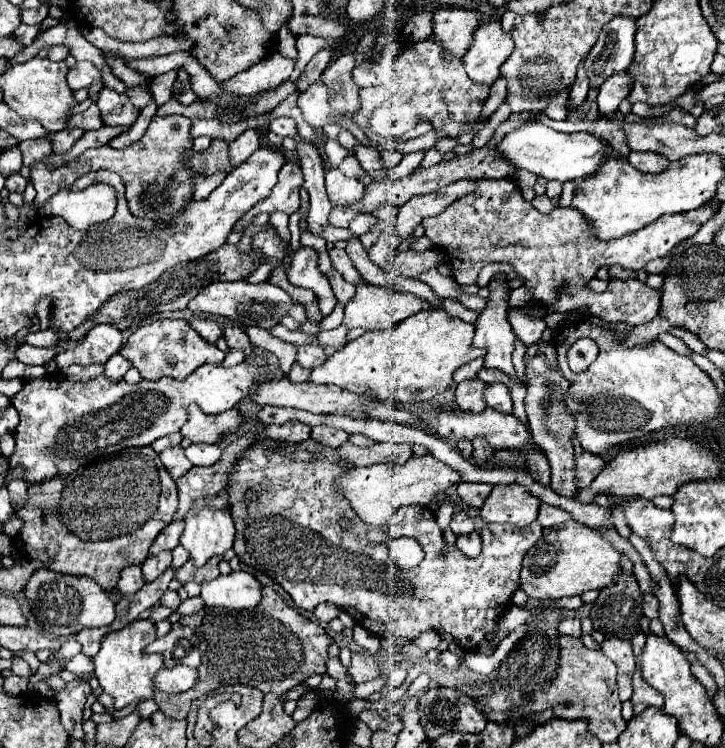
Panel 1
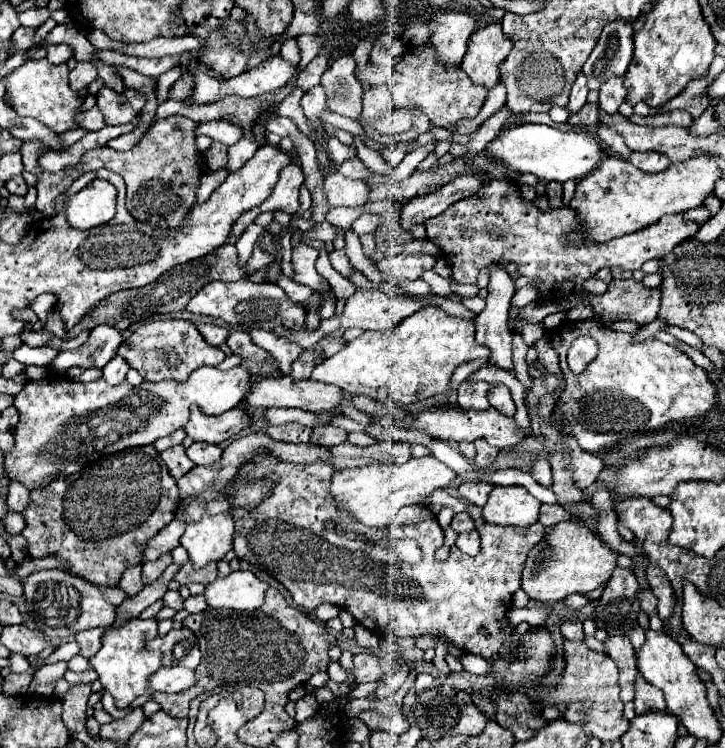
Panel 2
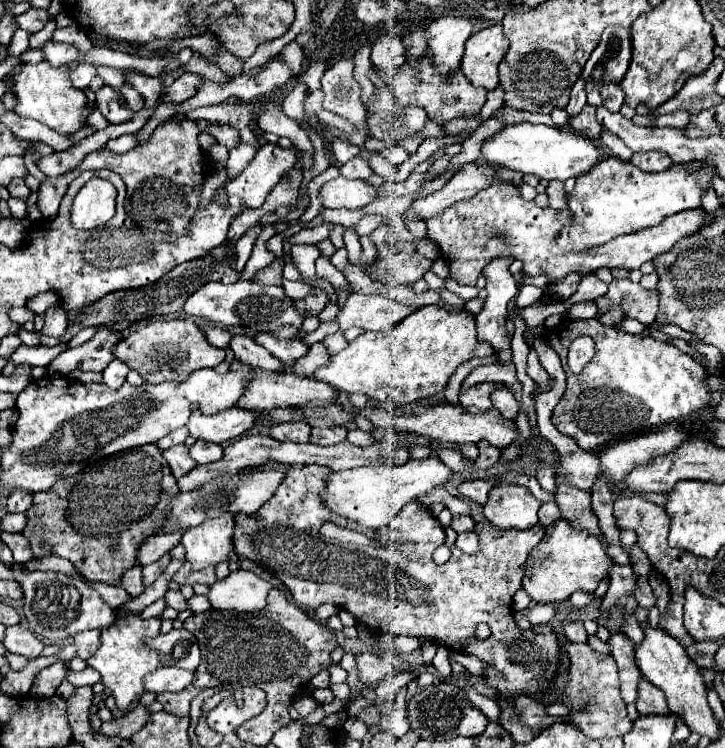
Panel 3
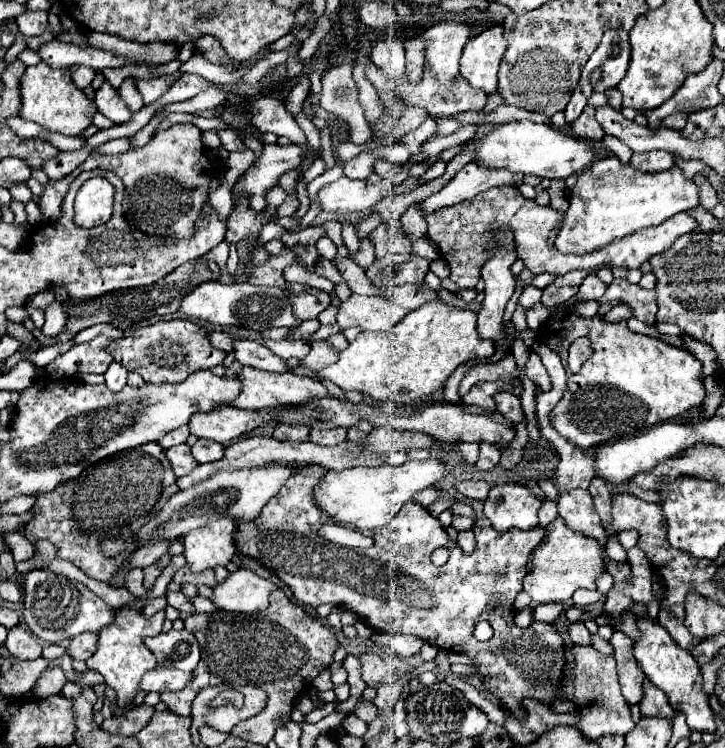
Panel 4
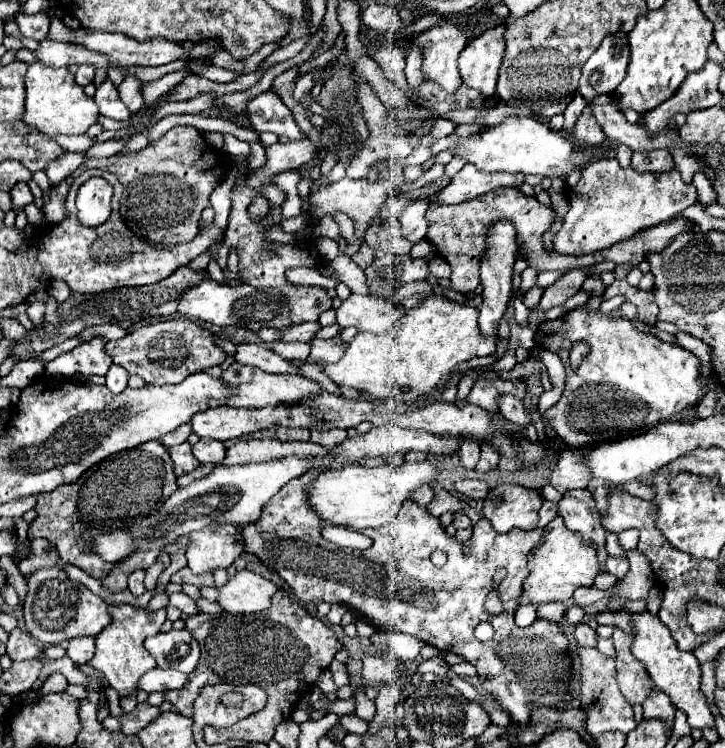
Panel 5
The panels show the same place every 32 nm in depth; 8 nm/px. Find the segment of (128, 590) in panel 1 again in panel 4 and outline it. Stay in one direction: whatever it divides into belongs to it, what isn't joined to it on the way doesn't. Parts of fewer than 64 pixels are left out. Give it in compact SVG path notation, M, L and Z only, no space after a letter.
M132 570L128 576L126 576L126 588L138 598L138 596L142 596L142 594L146 594L146 588L142 586L142 578L144 578L144 574L142 574L142 570Z

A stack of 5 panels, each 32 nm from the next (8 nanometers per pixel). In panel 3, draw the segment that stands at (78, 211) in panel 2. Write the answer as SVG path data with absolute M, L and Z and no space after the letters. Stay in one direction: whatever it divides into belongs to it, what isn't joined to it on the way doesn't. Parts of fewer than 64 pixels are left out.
M88 180L72 202L72 224L84 230L106 224L114 216L116 195L116 188L107 180Z

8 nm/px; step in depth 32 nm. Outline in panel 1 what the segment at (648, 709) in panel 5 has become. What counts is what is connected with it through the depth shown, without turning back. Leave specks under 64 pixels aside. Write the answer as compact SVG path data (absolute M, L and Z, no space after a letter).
M636 670L636 676L634 676L632 684L634 684L634 696L632 696L631 702L635 715L644 712L648 706L656 706L656 708L664 706L662 694L656 688L652 688L650 684L644 682L644 678L640 676L640 670Z

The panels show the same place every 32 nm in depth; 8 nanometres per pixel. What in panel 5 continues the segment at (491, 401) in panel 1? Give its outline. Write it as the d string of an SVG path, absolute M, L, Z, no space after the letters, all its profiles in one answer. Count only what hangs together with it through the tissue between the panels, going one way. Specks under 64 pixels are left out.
M500 396L498 406L500 406L500 414L504 418L508 418L510 422L524 426L524 428L530 424L530 416L528 416L522 400L518 400L516 396Z

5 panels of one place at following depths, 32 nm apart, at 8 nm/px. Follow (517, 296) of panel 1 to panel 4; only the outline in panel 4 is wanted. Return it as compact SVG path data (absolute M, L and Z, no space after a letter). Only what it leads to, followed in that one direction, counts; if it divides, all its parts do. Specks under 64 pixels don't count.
M528 286L528 288L524 288L524 292L520 294L520 304L522 304L522 306L534 306L534 304L538 302L540 294L542 294L540 288L536 288L536 286Z

